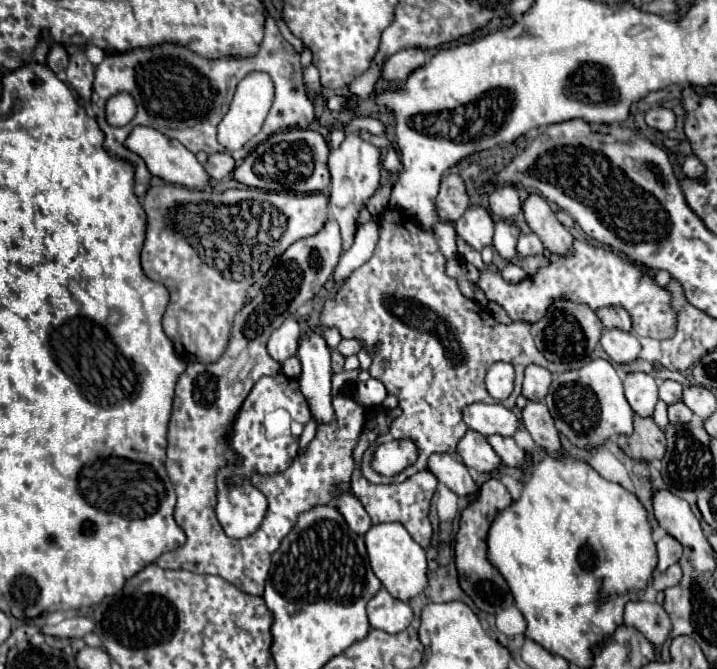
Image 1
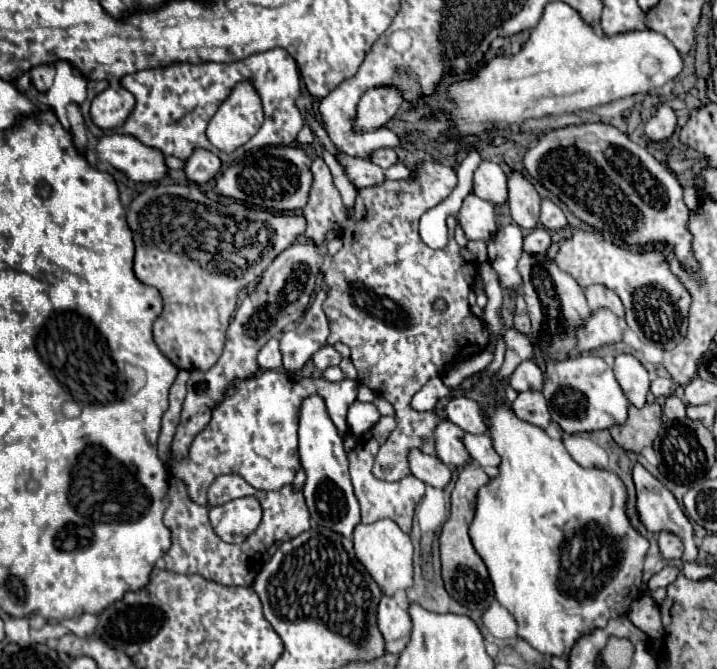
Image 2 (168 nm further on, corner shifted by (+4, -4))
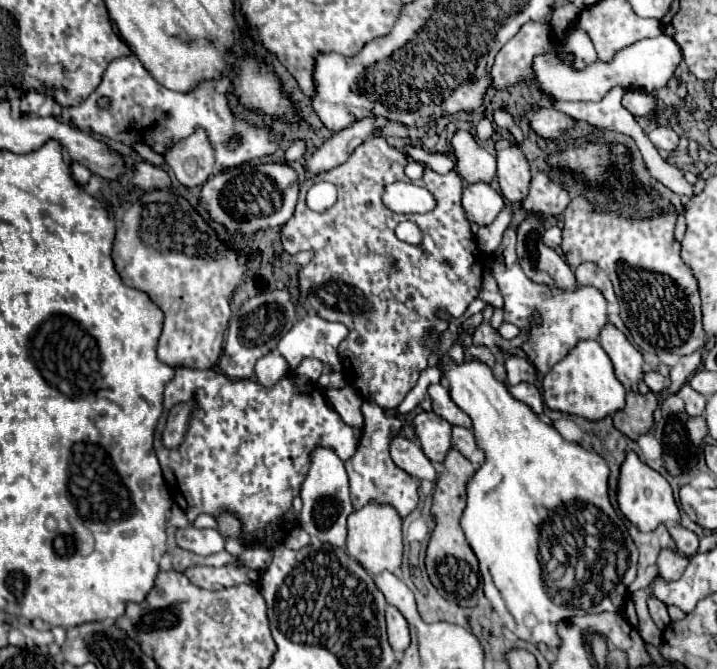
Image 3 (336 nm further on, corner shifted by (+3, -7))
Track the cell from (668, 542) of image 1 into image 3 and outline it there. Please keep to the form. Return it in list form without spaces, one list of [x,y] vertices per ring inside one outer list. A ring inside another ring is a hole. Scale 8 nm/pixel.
[[[677,525],[677,527],[669,527],[669,533],[671,533],[671,537],[675,541],[675,547],[677,547],[679,553],[683,553],[687,557],[691,557],[691,555],[697,553],[699,539],[697,539],[697,535],[693,531]]]

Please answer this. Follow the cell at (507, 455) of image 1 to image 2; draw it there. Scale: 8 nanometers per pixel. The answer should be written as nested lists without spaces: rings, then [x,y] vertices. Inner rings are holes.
[[[464,434],[462,442],[464,442],[464,448],[468,450],[470,458],[474,462],[478,462],[482,468],[484,466],[498,466],[500,464],[500,456],[494,452],[490,436],[486,436],[486,434],[480,434],[480,436]]]

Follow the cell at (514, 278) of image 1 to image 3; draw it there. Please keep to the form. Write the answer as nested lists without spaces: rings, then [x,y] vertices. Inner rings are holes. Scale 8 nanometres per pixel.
[[[589,339],[577,343],[577,347],[545,375],[543,397],[549,409],[579,415],[589,421],[601,421],[625,407],[625,389],[613,373],[611,359],[597,341]]]

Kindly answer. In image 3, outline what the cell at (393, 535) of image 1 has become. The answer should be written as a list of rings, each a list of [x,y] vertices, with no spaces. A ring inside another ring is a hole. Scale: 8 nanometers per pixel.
[[[369,503],[359,511],[353,511],[347,519],[347,551],[355,557],[371,575],[379,575],[383,571],[399,573],[403,563],[403,533],[401,533],[401,519],[397,511],[389,505],[375,505]]]

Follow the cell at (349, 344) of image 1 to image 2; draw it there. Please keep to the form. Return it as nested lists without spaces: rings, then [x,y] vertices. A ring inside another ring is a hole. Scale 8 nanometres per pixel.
[[[324,346],[324,348],[320,348],[320,350],[312,356],[312,364],[314,364],[314,368],[316,368],[318,372],[326,370],[328,366],[338,366],[340,360],[342,360],[342,356],[340,356],[332,346]]]

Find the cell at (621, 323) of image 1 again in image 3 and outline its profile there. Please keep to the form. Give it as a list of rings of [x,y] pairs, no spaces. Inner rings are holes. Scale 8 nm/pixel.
[[[583,263],[581,267],[575,269],[575,277],[577,277],[577,283],[579,285],[589,285],[589,287],[595,287],[603,293],[603,297],[609,301],[609,303],[617,303],[615,299],[615,293],[613,293],[613,285],[609,281],[609,277],[593,263]]]

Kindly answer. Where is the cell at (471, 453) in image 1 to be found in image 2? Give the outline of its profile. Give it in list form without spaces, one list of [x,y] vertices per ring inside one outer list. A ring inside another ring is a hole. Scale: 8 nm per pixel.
[[[442,420],[434,428],[436,456],[444,464],[452,464],[452,466],[460,468],[466,462],[470,462],[470,456],[462,444],[462,436],[464,436],[464,432],[460,428],[456,428],[456,424],[452,424],[450,420]]]

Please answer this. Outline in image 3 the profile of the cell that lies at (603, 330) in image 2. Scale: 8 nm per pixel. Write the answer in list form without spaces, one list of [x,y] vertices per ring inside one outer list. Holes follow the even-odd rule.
[[[509,227],[503,235],[501,245],[495,251],[495,267],[493,277],[499,285],[499,293],[505,299],[505,323],[517,325],[521,331],[529,329],[531,337],[523,345],[523,351],[529,355],[529,361],[535,365],[539,373],[547,373],[557,361],[561,361],[573,347],[583,339],[599,339],[601,329],[607,325],[607,301],[593,287],[577,287],[577,291],[551,291],[545,285],[535,285],[521,271],[519,259],[515,255],[517,233]],[[539,311],[541,323],[537,327],[529,327],[529,313]]]

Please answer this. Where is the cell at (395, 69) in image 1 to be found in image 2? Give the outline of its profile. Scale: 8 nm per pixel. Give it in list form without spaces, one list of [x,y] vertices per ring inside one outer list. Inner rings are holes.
[[[370,88],[358,102],[354,132],[374,132],[384,128],[398,112],[402,98],[396,88]]]

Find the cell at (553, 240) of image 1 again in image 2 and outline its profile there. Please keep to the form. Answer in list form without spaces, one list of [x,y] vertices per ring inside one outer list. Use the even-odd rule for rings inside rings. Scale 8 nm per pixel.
[[[512,170],[508,174],[508,206],[512,220],[532,230],[538,224],[540,214],[540,194],[532,186],[532,182],[518,170]]]

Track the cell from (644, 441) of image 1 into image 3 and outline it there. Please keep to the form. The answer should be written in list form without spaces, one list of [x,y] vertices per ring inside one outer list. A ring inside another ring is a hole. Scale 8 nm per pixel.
[[[627,393],[627,405],[625,409],[617,411],[613,415],[615,429],[619,429],[629,439],[637,441],[641,435],[649,433],[653,429],[653,413],[659,407],[657,397],[653,393],[639,395],[639,393]]]

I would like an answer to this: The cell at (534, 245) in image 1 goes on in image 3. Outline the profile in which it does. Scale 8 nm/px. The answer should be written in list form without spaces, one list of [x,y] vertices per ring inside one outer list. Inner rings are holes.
[[[557,225],[549,227],[545,233],[543,233],[543,243],[551,249],[557,249],[561,245],[561,229]]]

